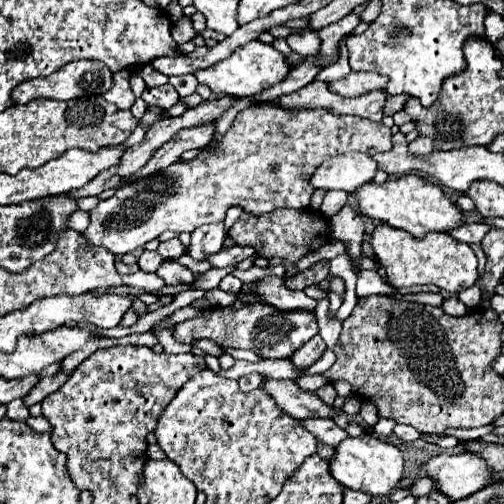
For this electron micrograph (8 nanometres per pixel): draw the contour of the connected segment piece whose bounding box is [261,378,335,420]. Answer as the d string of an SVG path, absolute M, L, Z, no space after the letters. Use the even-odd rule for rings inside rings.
M263 378L261 390L265 390L275 404L287 412L289 416L303 420L311 416L327 416L333 418L335 410L327 404L323 404L313 392L301 390L295 380L275 380L275 378Z

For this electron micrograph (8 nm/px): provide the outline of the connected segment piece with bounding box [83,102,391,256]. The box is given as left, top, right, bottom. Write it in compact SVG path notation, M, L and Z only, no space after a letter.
M265 102L239 112L227 134L215 136L193 160L179 160L143 180L121 184L111 198L99 200L99 204L89 210L91 224L83 234L91 244L103 246L115 256L123 256L127 252L135 252L167 230L181 234L193 232L201 224L221 222L231 206L239 206L243 212L253 216L275 208L307 210L315 190L309 180L317 166L343 152L365 152L375 156L387 150L391 150L391 130L381 122L371 122L359 116L335 116L325 108L315 108L311 112L287 112L287 108L279 108L275 102Z

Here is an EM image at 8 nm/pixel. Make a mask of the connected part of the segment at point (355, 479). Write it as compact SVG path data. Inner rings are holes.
M365 432L357 438L347 438L343 440L343 444L335 446L335 454L329 460L329 472L345 488L361 490L373 496L385 496L399 486L399 480L403 474L403 456L397 446L387 444L377 436Z

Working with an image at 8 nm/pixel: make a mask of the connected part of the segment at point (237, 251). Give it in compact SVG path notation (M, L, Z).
M231 246L231 248L223 248L221 252L217 252L217 254L213 254L213 256L209 256L207 260L213 264L213 266L217 266L217 268L225 268L225 266L235 266L235 264L239 264L241 260L245 260L245 258L249 258L249 256L253 256L255 254L255 248L249 248L249 246Z

